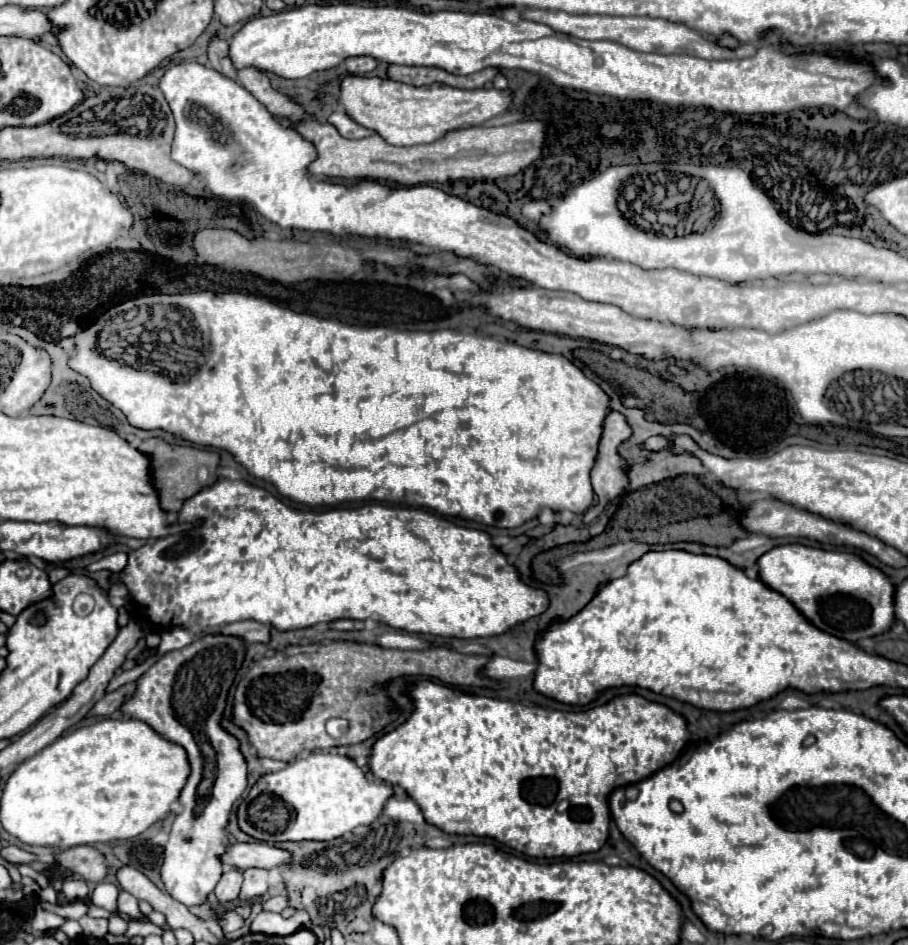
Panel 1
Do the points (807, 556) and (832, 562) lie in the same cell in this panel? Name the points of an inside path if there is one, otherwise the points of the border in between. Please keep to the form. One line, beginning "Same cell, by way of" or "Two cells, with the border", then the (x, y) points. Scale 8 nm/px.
Same cell, by way of (820, 559)

